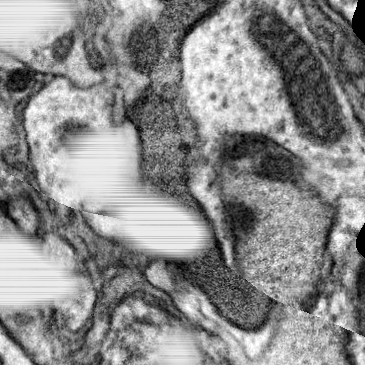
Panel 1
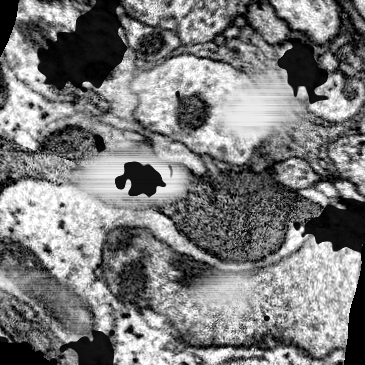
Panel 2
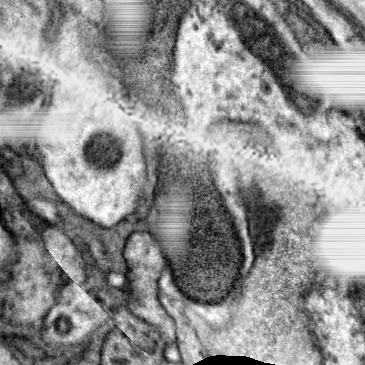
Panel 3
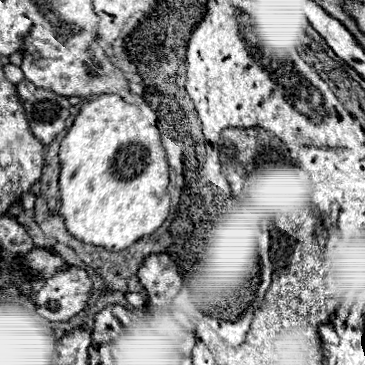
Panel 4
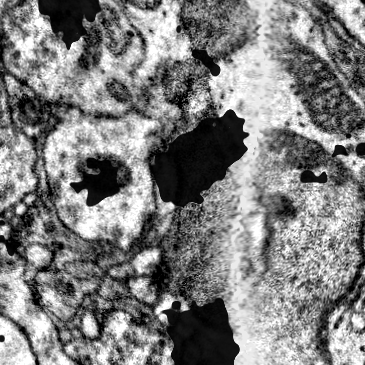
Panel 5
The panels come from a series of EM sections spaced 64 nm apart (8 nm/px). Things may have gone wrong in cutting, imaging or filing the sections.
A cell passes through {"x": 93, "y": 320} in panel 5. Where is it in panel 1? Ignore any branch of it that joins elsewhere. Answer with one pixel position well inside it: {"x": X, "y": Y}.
{"x": 100, "y": 329}

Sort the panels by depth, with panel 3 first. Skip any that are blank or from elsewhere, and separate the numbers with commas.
3, 4, 2, 1, 5

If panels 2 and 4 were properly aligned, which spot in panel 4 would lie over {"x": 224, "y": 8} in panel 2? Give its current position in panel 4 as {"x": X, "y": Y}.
{"x": 9, "y": 196}

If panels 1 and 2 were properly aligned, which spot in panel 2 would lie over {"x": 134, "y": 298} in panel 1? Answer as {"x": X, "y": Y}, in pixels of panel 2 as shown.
{"x": 326, "y": 152}

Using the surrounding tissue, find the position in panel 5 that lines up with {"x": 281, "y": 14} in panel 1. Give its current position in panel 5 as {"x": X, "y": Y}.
{"x": 296, "y": 35}

